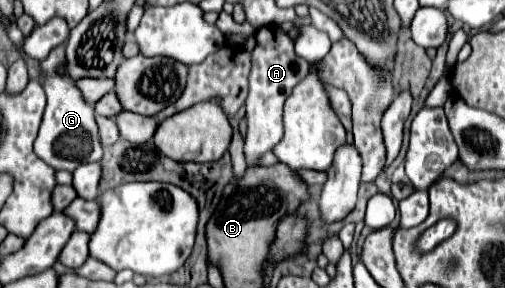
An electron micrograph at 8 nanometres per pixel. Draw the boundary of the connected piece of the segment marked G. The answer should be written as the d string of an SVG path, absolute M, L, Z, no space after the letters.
M65 45L55 47L49 57L41 61L41 87L47 95L47 107L39 129L39 137L35 141L35 153L57 171L75 171L81 163L99 161L103 157L103 145L95 121L95 105L81 95L77 83L67 73L59 73L65 63Z

